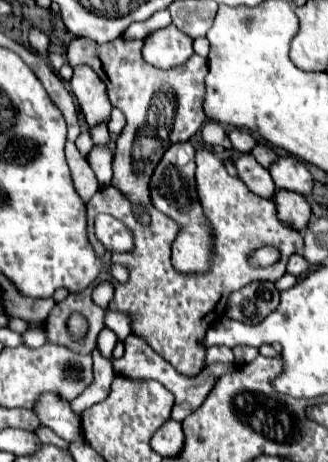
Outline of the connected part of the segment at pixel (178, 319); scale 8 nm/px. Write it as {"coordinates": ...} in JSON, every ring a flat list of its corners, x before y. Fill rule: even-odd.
{"coordinates":[[47,61,43,63,27,63,37,79,43,83,49,99,57,105,57,109,63,113,67,124,67,145,65,145,65,155,67,163,73,175,75,189,79,197,87,203,87,219,89,219,89,241,93,243,95,251,101,255,103,245,93,233,93,223,99,213,107,213,115,219,119,219,127,229,133,231,133,235,139,235,139,243,135,245,133,251,127,253,113,253,113,261,121,263,123,267,129,269,129,281,127,283,117,283,110,274,101,274,97,277,97,285,101,281,111,281,115,287,115,295,109,303,109,309,113,311,125,311,133,317,131,329,135,335,143,337,163,359,167,359,181,375,193,377,199,373,203,367,203,355,205,349,199,345,201,335,205,335,209,323,215,321,215,309,219,307,221,299,221,315,225,313,225,301,229,293,237,291,237,287,245,287,251,281,271,281,275,282,283,273,289,257,293,253,301,253,301,239,303,235,299,231,293,231,285,227,277,219,277,209,275,203,269,199,257,199,241,179,231,177,223,165,221,159,217,159,209,149,199,149,197,151,197,193,201,195,201,205,205,215,209,217,215,233,215,255,211,259,211,271,205,275,181,275,173,269,171,265,171,243,177,237,179,225,167,219,161,211,149,209,151,213,151,225,141,227,137,223,137,217,133,215,131,203,117,191,115,187,105,187,99,189,97,177,93,175,93,169,89,167,87,159,77,151,75,139,80,134,80,125,77,109,73,103,71,93,67,91,65,83,51,71],[259,247,275,247,281,253,281,265,271,265,271,267,251,267,249,257,253,251]]}

